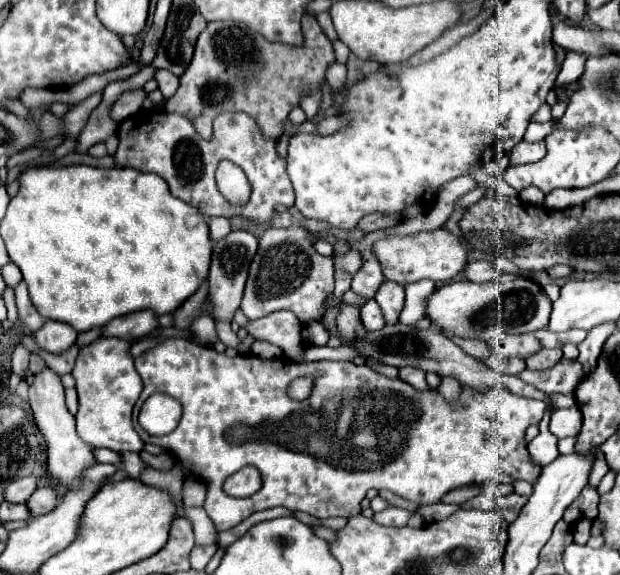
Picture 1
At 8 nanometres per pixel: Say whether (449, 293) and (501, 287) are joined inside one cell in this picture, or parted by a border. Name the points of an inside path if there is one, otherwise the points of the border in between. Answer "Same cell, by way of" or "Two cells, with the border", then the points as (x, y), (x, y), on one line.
Same cell, by way of (460, 299)

